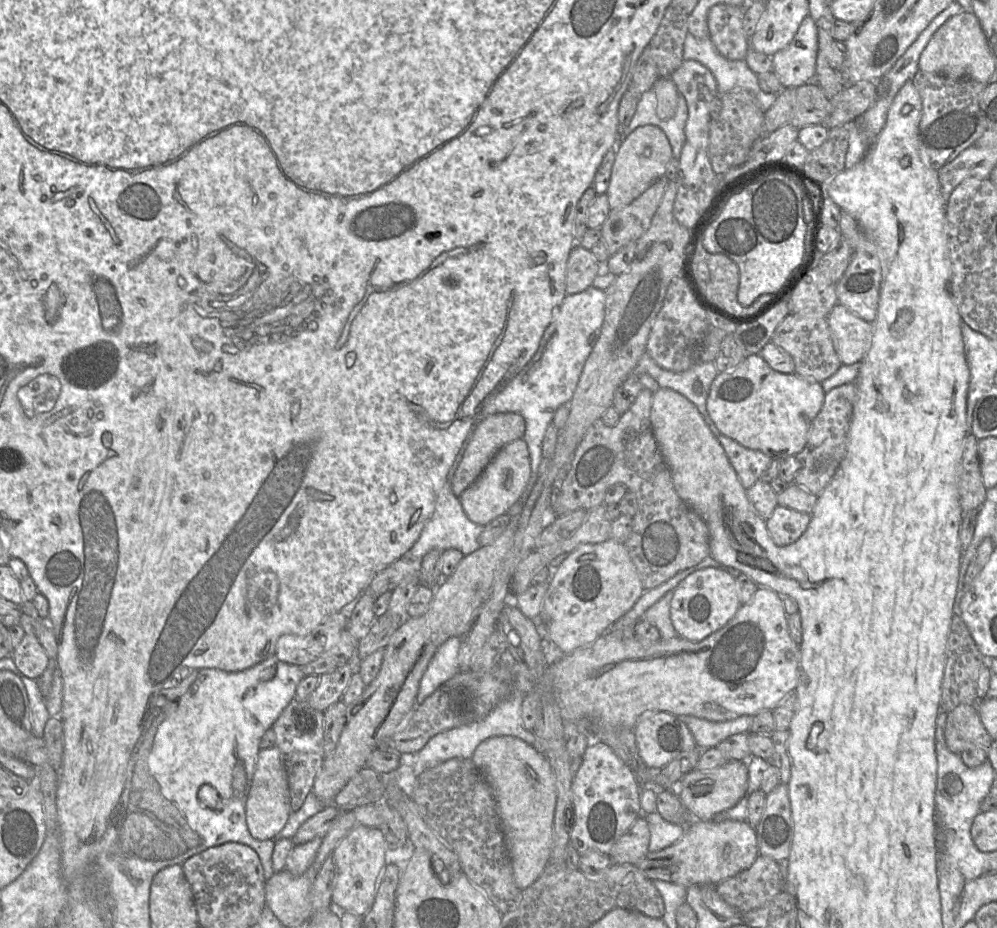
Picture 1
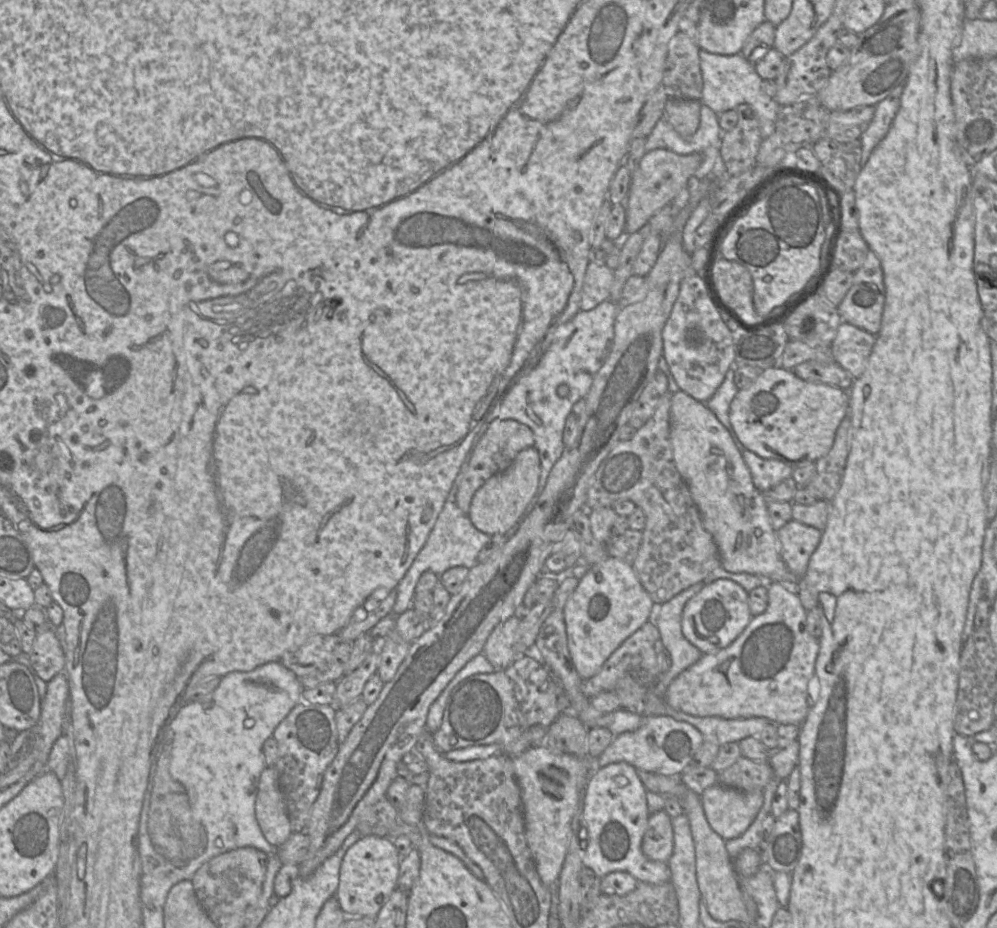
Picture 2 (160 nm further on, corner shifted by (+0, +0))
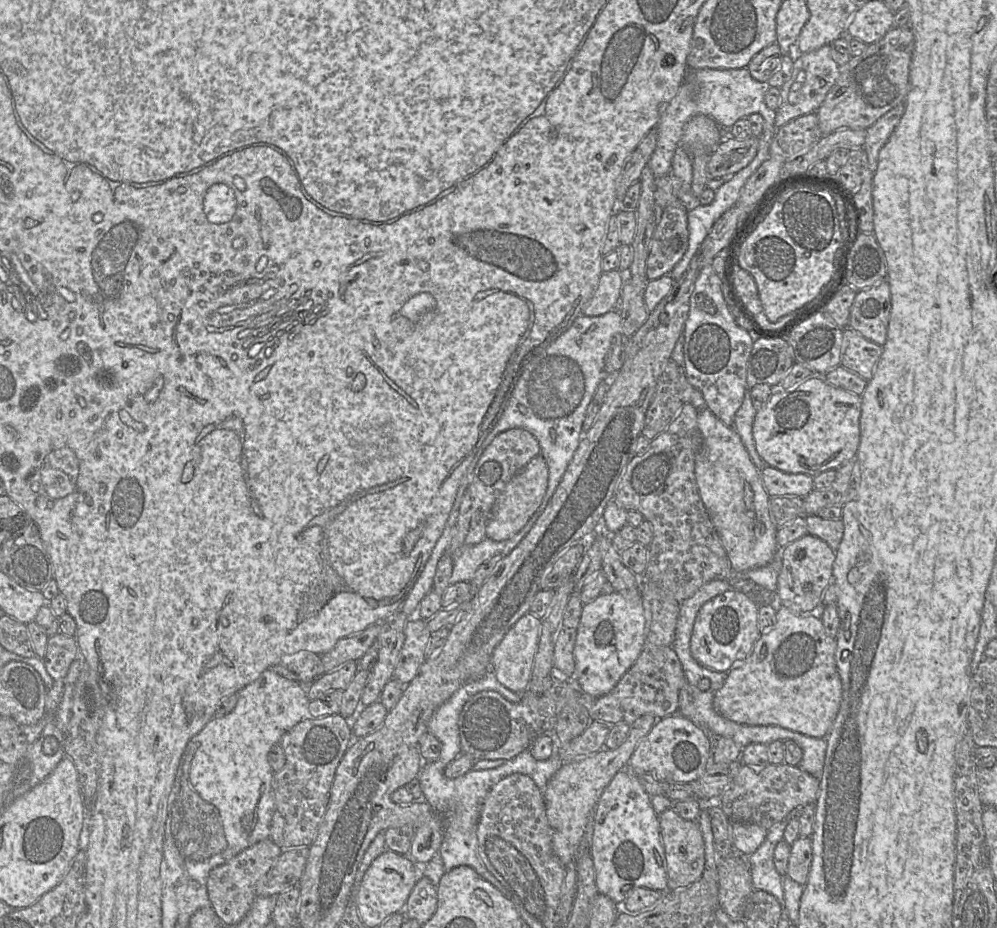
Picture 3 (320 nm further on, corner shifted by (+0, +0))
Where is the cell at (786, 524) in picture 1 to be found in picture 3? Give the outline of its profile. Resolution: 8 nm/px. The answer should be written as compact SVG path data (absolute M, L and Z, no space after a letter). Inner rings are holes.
M807 533L781 548L781 571L778 576L776 601L778 606L789 608L798 614L817 613L822 606L822 595L833 582L835 551L821 538Z

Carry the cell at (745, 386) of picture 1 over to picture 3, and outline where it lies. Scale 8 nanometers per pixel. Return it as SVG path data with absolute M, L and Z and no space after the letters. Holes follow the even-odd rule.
M812 376L796 388L784 389L781 385L761 409L753 424L753 437L757 451L768 466L787 473L803 473L812 477L826 470L836 470L856 457L860 444L861 396L837 388L824 377Z

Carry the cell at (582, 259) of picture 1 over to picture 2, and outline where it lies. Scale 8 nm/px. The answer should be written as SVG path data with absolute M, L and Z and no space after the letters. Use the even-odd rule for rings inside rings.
M591 260L583 281L580 309L592 310L601 302L611 299L613 282L614 271L605 264L605 261Z

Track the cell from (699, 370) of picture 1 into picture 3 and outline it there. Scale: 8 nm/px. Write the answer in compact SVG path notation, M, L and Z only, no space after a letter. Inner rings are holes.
M747 390L743 404L736 413L733 428L739 434L755 467L761 471L765 466L767 466L767 464L759 455L755 439L753 437L753 424L756 414L757 409L755 408L749 395L749 391Z

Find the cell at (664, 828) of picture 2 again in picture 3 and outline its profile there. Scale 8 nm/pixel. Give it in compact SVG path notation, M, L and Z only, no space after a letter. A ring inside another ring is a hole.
M672 808L661 813L658 821L665 851L667 889L674 890L698 881L705 870L705 846L697 822L683 819Z

